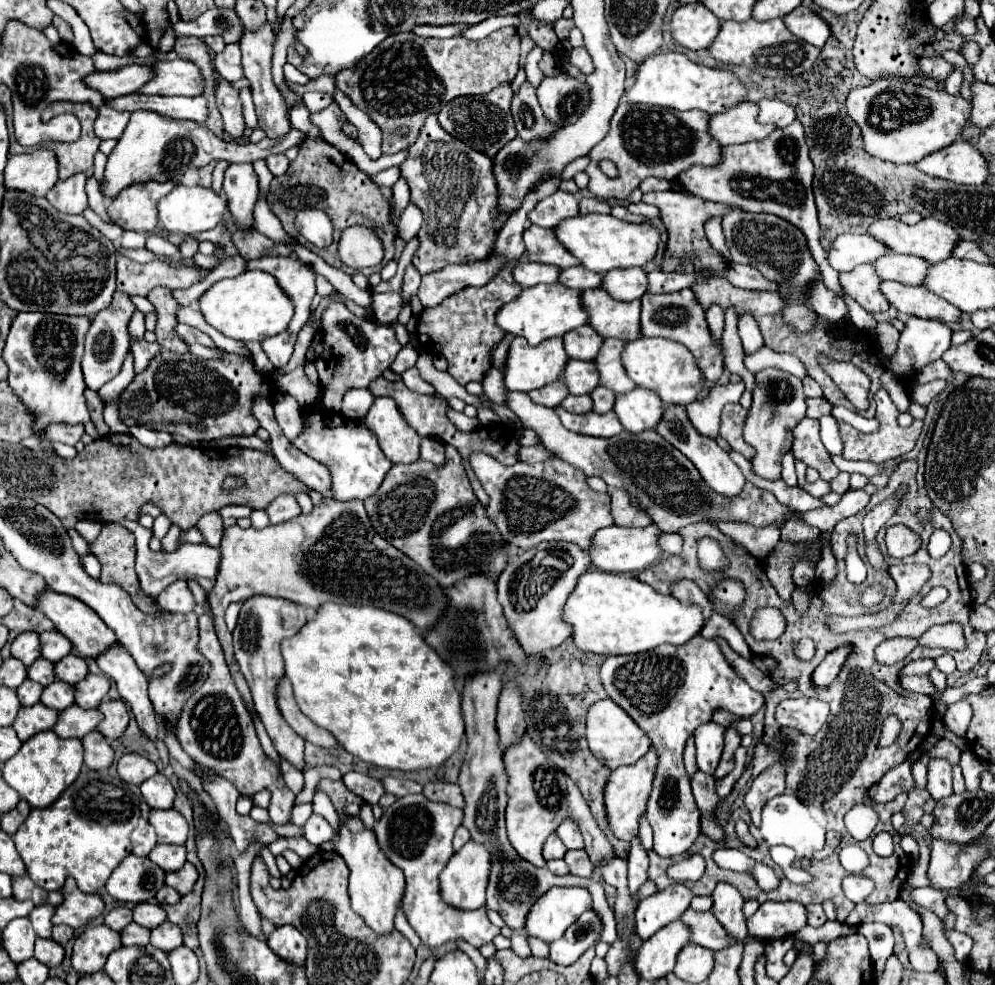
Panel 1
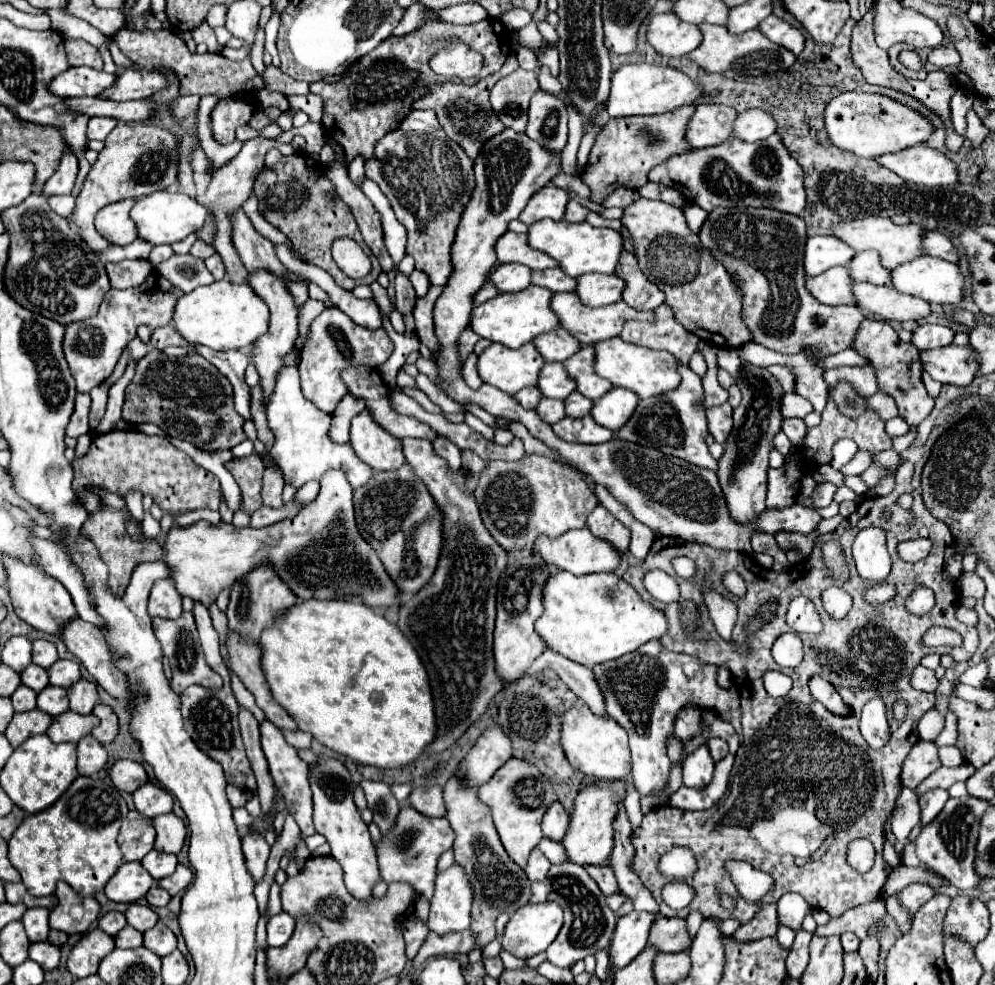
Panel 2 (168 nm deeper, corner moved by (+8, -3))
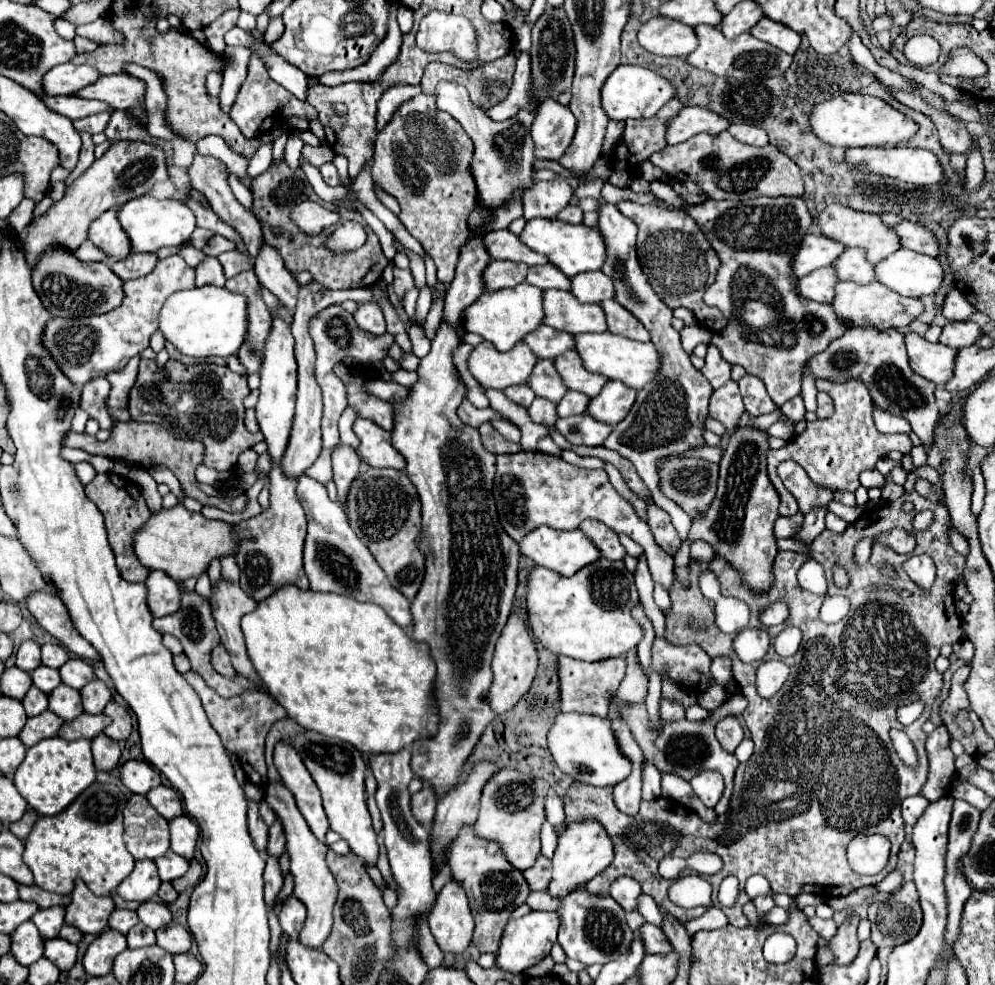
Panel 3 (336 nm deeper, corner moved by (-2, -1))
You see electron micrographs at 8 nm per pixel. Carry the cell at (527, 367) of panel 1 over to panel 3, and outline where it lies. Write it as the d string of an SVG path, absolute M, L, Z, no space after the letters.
M487 341L473 347L467 365L471 375L483 385L491 389L505 389L509 385L523 385L533 367L537 357L525 343L517 343L511 351L497 351Z

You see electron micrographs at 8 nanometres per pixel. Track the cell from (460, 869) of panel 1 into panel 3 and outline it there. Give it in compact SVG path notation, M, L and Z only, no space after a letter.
M445 883L427 917L429 929L443 953L463 953L473 937L473 915L465 891L455 883Z

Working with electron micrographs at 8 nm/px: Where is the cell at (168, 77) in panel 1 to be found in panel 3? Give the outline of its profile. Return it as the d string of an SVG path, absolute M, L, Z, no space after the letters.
M127 73L101 75L97 83L91 83L89 87L83 87L83 91L77 91L77 97L109 103L109 107L115 107L115 111L127 111L129 107L135 107L143 95L145 83Z

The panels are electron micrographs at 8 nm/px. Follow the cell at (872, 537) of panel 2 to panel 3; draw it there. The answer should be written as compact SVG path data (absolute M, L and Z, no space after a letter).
M913 555L903 563L903 569L907 575L921 585L923 589L929 589L936 577L936 566L929 555Z

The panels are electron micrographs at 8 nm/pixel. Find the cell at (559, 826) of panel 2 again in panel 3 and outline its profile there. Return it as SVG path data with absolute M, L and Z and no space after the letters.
M551 789L549 795L545 797L545 817L551 825L559 825L565 821L565 813L563 813L563 799Z

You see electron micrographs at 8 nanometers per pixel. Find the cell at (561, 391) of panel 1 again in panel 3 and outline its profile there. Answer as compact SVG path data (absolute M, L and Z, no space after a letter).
M523 385L521 387L505 387L503 393L507 395L507 399L511 399L513 403L517 403L521 407L529 407L531 401L535 399L533 391L529 387L523 387Z

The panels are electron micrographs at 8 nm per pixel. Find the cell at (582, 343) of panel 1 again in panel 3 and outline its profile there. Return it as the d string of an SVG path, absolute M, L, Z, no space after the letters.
M547 325L537 327L537 331L531 331L529 335L525 335L523 341L539 359L555 359L557 355L575 347L573 335L557 331Z

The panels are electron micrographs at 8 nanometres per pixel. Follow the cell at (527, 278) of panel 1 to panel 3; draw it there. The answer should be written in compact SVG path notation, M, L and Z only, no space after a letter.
M491 261L489 267L483 271L483 283L487 291L497 291L505 287L515 287L525 281L527 277L527 265L525 263L513 263L513 261Z

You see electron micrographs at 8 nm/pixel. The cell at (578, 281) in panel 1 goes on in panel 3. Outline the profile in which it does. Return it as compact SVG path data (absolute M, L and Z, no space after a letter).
M551 263L529 267L527 283L539 287L541 291L545 291L545 289L563 289L565 291L565 289L571 287L569 277L561 275L561 271L557 267L553 267Z

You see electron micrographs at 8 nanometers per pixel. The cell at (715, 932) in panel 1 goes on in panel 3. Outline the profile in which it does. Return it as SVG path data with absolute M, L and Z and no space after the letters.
M643 923L639 927L639 935L641 935L641 941L645 943L647 953L657 955L657 953L669 953L671 951L671 945L665 939L665 933L661 931L661 927L651 925L651 923Z

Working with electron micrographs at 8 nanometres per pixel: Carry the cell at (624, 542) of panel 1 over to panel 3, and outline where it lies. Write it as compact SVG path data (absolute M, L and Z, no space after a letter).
M541 525L541 527L529 531L529 535L525 535L525 539L521 539L517 545L519 545L519 551L521 551L523 557L535 561L539 567L553 569L561 575L573 575L581 567L585 567L585 565L589 565L589 563L593 563L601 557L601 553L591 543L591 539L581 535L579 529L575 529L575 531L557 531L557 529Z

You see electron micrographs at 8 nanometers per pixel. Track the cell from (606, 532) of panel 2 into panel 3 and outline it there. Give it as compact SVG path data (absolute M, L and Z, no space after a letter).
M587 519L585 523L581 523L581 529L585 535L589 535L589 539L593 539L595 547L601 551L603 557L607 559L623 559L625 555L625 547L619 543L619 537L613 529L605 527L605 523L595 521L595 519Z

